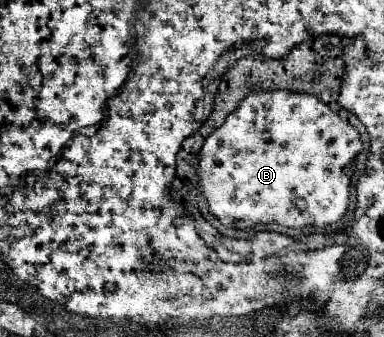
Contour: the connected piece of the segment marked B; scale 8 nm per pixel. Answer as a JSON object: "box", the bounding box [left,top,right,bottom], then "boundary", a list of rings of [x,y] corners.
{"box":[198,87,364,229],"boundary":[[[254,87],[236,107],[236,111],[232,111],[226,121],[214,129],[200,153],[198,153],[198,181],[200,181],[200,193],[204,195],[210,213],[226,227],[236,227],[236,229],[252,229],[256,223],[276,223],[282,227],[292,227],[292,229],[304,229],[304,227],[326,227],[326,225],[336,225],[342,221],[346,209],[348,209],[348,201],[350,201],[350,181],[352,181],[352,174],[356,170],[355,159],[364,149],[364,143],[360,139],[360,133],[346,123],[344,119],[340,119],[328,105],[324,105],[316,95],[310,93],[294,93],[288,89],[262,89],[262,87]]]}

